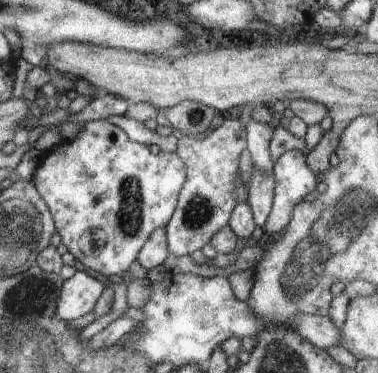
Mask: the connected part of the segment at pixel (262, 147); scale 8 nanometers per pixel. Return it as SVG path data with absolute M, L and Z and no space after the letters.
M251 119L246 124L246 128L249 137L248 152L251 154L254 165L258 165L258 168L272 175L274 162L271 159L269 146L276 126Z

